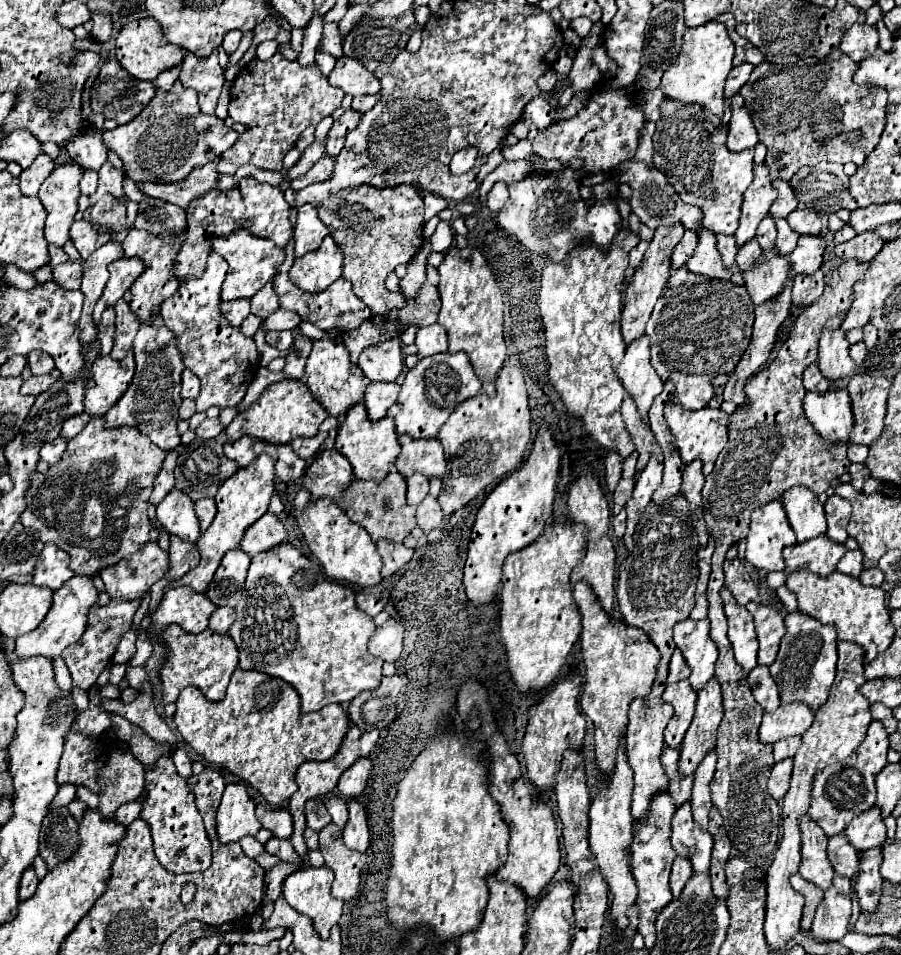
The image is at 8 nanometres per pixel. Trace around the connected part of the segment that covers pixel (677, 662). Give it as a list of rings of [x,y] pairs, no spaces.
[[[675,649],[675,651],[673,651],[673,657],[671,657],[671,663],[669,663],[667,683],[677,683],[677,681],[687,679],[687,677],[689,677],[689,665],[687,665],[685,659],[681,657],[681,651]]]

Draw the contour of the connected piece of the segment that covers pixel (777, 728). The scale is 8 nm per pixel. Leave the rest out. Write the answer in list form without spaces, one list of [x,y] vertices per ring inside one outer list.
[[[793,701],[777,707],[771,713],[763,715],[763,723],[759,727],[759,737],[763,743],[777,743],[787,739],[789,735],[803,735],[815,719],[815,713],[809,705]]]

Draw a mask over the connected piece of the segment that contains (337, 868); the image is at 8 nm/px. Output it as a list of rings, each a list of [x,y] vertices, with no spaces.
[[[333,823],[325,825],[319,831],[319,851],[325,857],[325,865],[335,871],[333,881],[333,897],[347,901],[353,899],[359,891],[361,883],[361,869],[365,865],[367,855],[345,847],[341,829]]]

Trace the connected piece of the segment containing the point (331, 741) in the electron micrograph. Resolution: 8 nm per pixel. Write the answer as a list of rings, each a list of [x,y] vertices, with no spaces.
[[[235,669],[227,689],[227,697],[219,703],[209,701],[205,695],[201,695],[199,689],[193,687],[181,691],[173,721],[177,725],[177,731],[183,735],[183,739],[199,755],[251,783],[271,805],[279,805],[287,801],[297,791],[295,771],[301,763],[329,761],[333,755],[337,755],[339,745],[351,727],[351,719],[341,705],[329,705],[315,713],[301,713],[299,693],[287,681],[265,675],[261,671],[243,671],[243,669]]]

